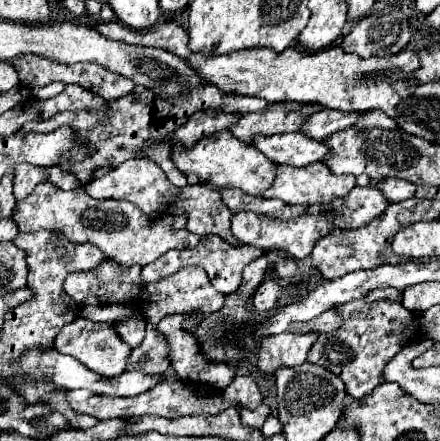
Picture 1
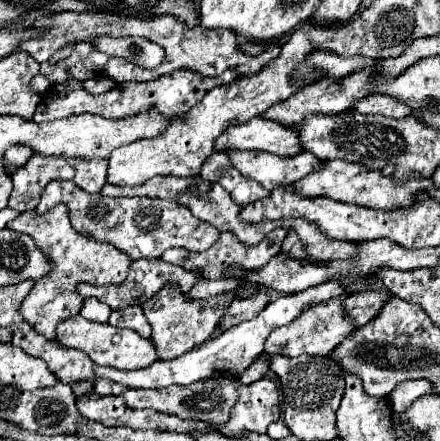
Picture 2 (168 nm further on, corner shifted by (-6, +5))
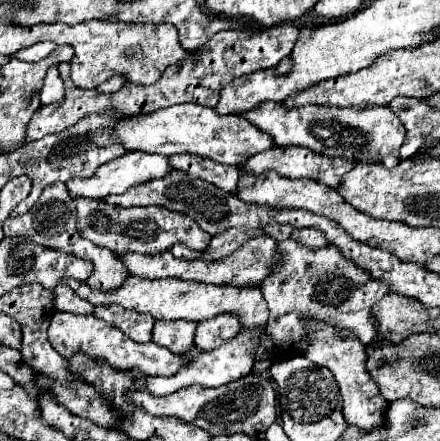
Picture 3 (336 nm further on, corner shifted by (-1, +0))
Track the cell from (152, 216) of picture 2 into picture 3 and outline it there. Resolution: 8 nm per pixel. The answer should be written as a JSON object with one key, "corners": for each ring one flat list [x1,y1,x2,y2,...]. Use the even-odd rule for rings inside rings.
{"corners":[[73,198,75,210,77,210,77,232,81,238,91,240,97,246,109,248,115,254,147,254,157,256,169,252,175,244,183,244,195,252,205,252,209,248,211,236,205,234,197,222,191,218,185,218,185,214,169,212,161,206,147,206,147,208,121,208,121,206,109,206,103,200,93,198]]}

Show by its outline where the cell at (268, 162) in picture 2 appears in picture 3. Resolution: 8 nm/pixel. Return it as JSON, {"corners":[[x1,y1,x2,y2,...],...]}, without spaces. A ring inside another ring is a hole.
{"corners":[[275,146,273,150,265,150,265,154,255,154,241,168,247,174,253,174,253,176,277,172,279,176,285,176,285,178,311,178,311,180,315,180,319,184,335,188,341,182,341,176,345,172,349,172,353,168,353,164,355,162,341,160,341,158,325,158,321,154,313,154,311,150,301,150,297,146,291,146,291,148,279,148,279,146]]}

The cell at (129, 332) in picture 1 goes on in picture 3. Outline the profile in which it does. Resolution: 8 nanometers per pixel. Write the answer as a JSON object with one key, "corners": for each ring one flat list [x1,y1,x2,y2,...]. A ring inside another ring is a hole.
{"corners":[[97,306,95,316,111,326,117,326,125,336,135,342,149,342,153,330,153,316,139,314,135,310,125,310,123,306]]}

